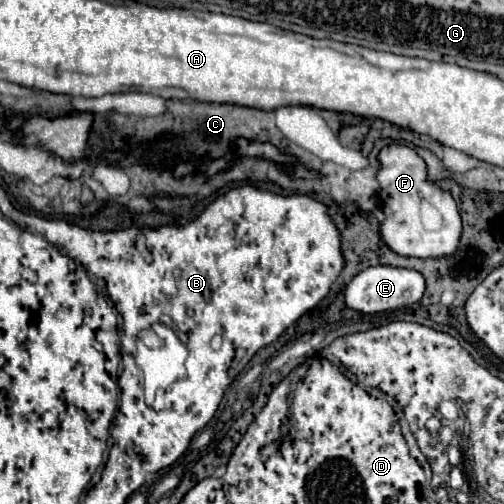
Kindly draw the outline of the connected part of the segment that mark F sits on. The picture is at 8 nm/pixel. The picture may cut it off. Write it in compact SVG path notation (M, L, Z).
M392 144L386 146L380 152L380 170L378 170L378 182L382 186L380 190L380 214L384 216L380 224L380 234L384 242L400 256L414 256L414 258L444 258L444 256L454 256L460 244L462 236L462 220L456 208L454 198L450 192L444 192L438 188L438 184L432 184L426 180L426 164L424 160L408 146L402 144Z

